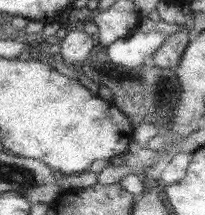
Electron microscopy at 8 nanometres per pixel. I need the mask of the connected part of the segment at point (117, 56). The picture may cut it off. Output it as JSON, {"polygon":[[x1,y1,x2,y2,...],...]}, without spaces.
{"polygon":[[136,31,130,37,118,40,108,48,108,59,116,65,144,68,166,44,168,35,159,31]]}

